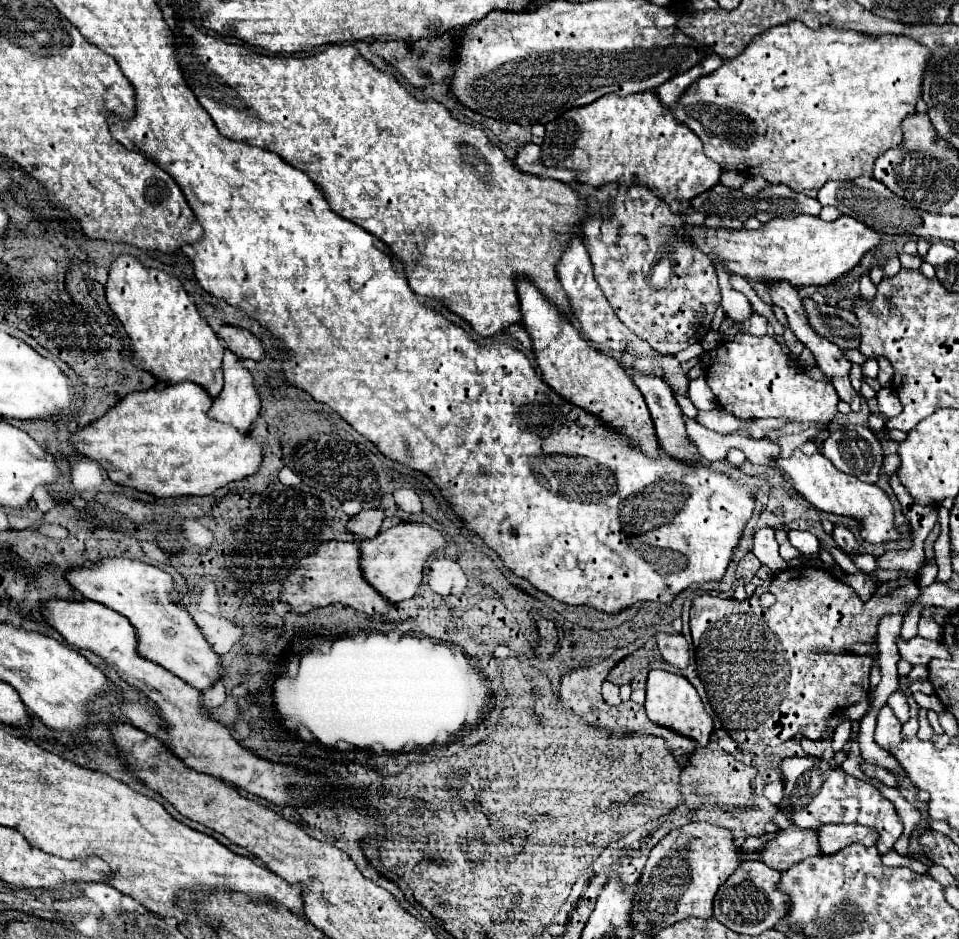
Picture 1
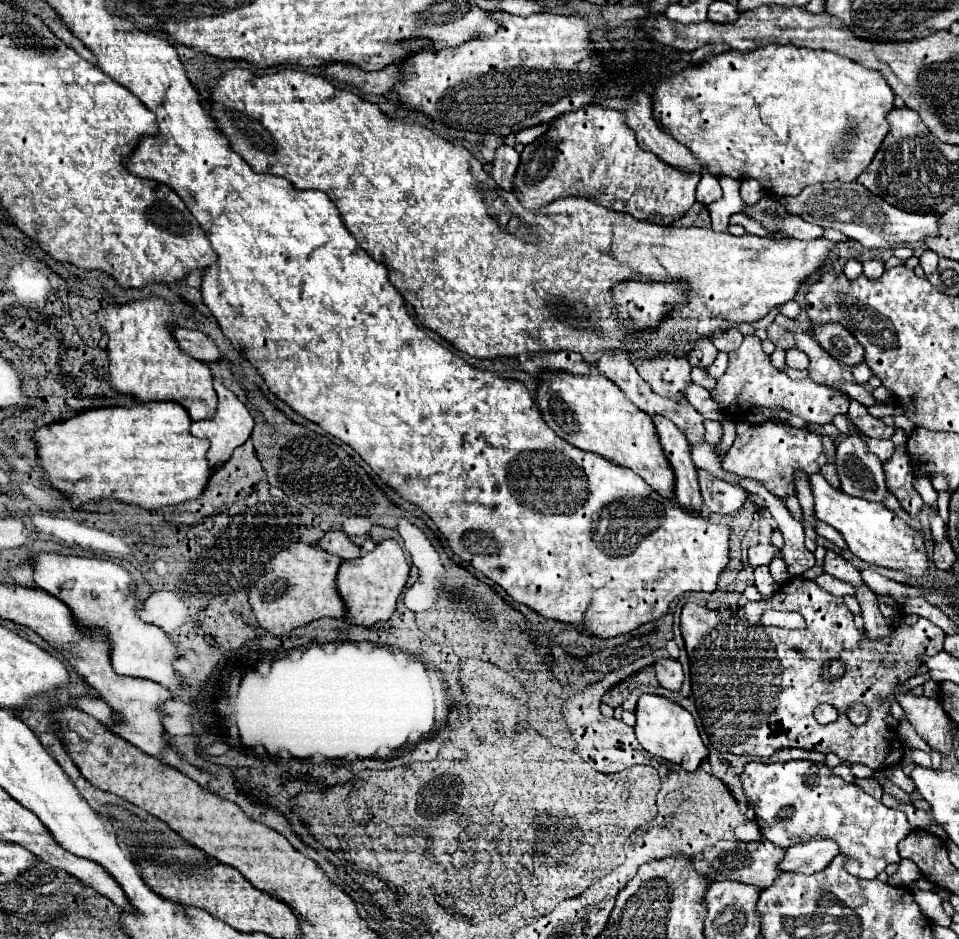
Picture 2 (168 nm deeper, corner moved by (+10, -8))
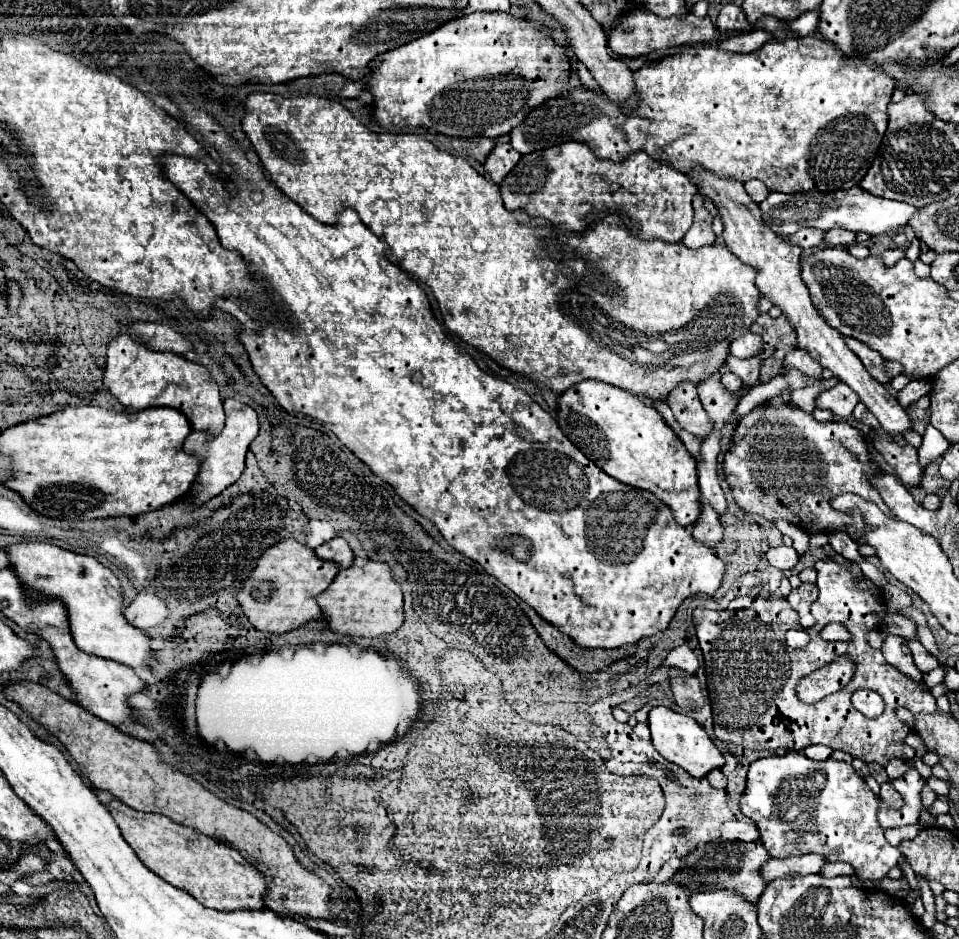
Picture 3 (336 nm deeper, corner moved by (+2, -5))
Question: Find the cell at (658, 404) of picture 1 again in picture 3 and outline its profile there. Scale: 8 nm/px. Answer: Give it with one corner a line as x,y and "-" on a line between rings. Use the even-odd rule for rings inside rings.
709,504
701,506
701,518
691,526
691,534
697,542
709,548
715,548
719,542
723,542
723,526

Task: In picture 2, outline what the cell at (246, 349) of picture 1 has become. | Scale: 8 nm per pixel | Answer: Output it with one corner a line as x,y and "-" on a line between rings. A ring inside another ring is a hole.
175,327
175,339
179,341
181,349
185,353
189,353
195,359
201,359
205,363
211,361
221,361
223,353
221,349
215,345
213,339
209,339
205,333
201,331
193,331
193,329
183,329
183,327

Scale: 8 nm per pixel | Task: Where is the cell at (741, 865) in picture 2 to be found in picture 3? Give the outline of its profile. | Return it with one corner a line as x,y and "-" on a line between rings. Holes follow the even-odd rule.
715,840
709,842
707,846
701,846
697,850
693,850
687,858
685,858
685,866
679,868
671,882
681,884
683,888
687,888
689,892
703,892
703,890
719,890
719,888
727,888
733,890
737,894
741,894
747,902
755,904
761,896
761,892
765,890
765,880
759,874
759,868
769,860
769,854
765,850
765,846
761,846
761,842
729,842
729,840

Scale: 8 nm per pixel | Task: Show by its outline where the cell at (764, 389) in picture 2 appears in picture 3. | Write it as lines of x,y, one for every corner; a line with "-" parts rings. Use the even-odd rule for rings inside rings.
843,382
817,396
817,408
827,408
837,418
849,418
853,414
853,408
857,406
857,402
859,402
857,394

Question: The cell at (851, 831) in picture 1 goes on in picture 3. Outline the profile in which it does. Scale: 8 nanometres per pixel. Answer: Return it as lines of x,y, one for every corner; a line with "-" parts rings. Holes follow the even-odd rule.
805,854
805,856
793,856
793,858
769,858
761,866
761,876
765,882
771,882
775,878
791,878
791,876
807,876
817,874
825,860
817,858
817,854

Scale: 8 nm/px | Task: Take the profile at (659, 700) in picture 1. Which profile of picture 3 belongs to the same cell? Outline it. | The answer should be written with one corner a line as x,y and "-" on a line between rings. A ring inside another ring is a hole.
655,706
649,712
649,728
651,728
653,746
657,748
657,752
665,760
681,766
691,776
703,778
711,770
723,768
723,764
725,764
723,754
719,752
719,748
711,742
711,738
707,736
707,732
693,718
689,718
685,714
677,714
677,712
673,712
673,710
665,708
665,706

